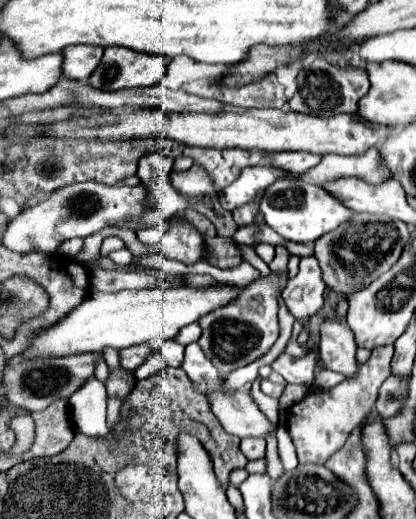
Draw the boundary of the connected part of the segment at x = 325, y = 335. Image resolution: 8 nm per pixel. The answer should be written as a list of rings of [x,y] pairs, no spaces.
[[[328,320],[320,326],[320,360],[326,368],[342,374],[344,378],[358,376],[356,342],[344,322]]]

